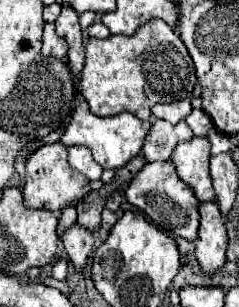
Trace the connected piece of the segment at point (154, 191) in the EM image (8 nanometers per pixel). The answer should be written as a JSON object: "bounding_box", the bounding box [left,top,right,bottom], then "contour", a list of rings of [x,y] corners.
{"bounding_box":[126,162,200,240],"contour":[[[150,162],[146,164],[130,182],[126,188],[126,200],[140,208],[148,220],[162,232],[172,232],[176,236],[182,236],[186,240],[198,238],[198,226],[200,226],[200,212],[198,212],[198,198],[194,192],[180,180],[180,176],[174,170],[172,162]]]}

